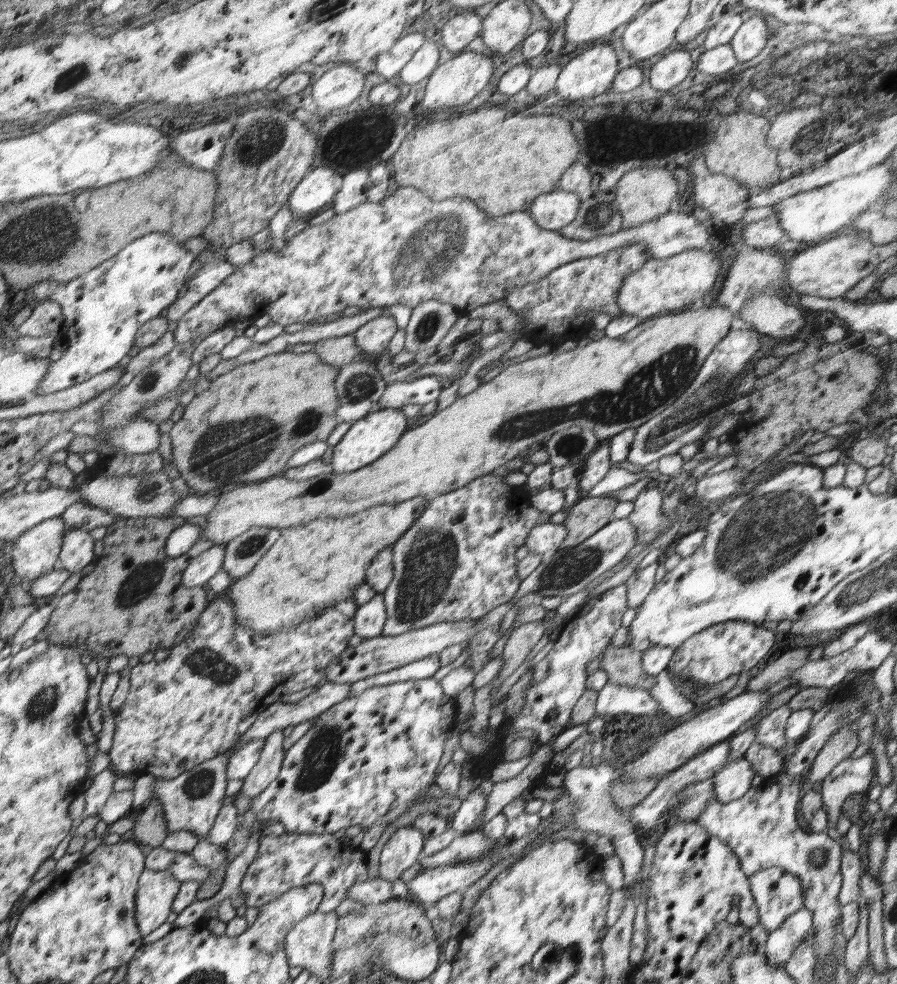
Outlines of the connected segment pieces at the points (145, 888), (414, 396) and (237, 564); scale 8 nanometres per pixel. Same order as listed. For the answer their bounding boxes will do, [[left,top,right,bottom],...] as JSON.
[[138,869,184,936],[377,376,447,409],[224,526,281,579]]

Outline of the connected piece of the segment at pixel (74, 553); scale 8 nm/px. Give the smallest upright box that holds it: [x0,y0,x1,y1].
[59,526,97,573]

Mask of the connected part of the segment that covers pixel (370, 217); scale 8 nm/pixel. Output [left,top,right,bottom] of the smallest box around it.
[176,186,712,344]

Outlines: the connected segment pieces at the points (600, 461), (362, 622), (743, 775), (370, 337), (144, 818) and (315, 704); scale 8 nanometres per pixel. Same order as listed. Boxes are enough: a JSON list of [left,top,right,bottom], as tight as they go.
[[579,439,610,496],[355,594,386,639],[712,757,754,803],[354,316,396,356],[133,797,171,849],[235,681,352,749]]

